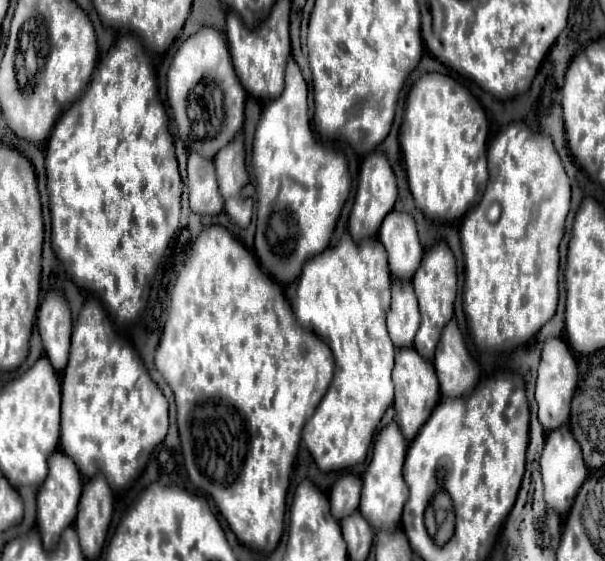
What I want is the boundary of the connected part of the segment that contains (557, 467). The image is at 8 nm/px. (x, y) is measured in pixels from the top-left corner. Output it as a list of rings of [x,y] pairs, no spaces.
[[[557,427],[547,433],[545,439],[545,449],[541,453],[541,475],[543,475],[543,485],[545,485],[545,501],[549,507],[553,507],[557,513],[567,513],[571,509],[571,503],[583,485],[583,479],[587,479],[589,469],[583,461],[581,447],[577,439],[571,435],[569,427]]]

